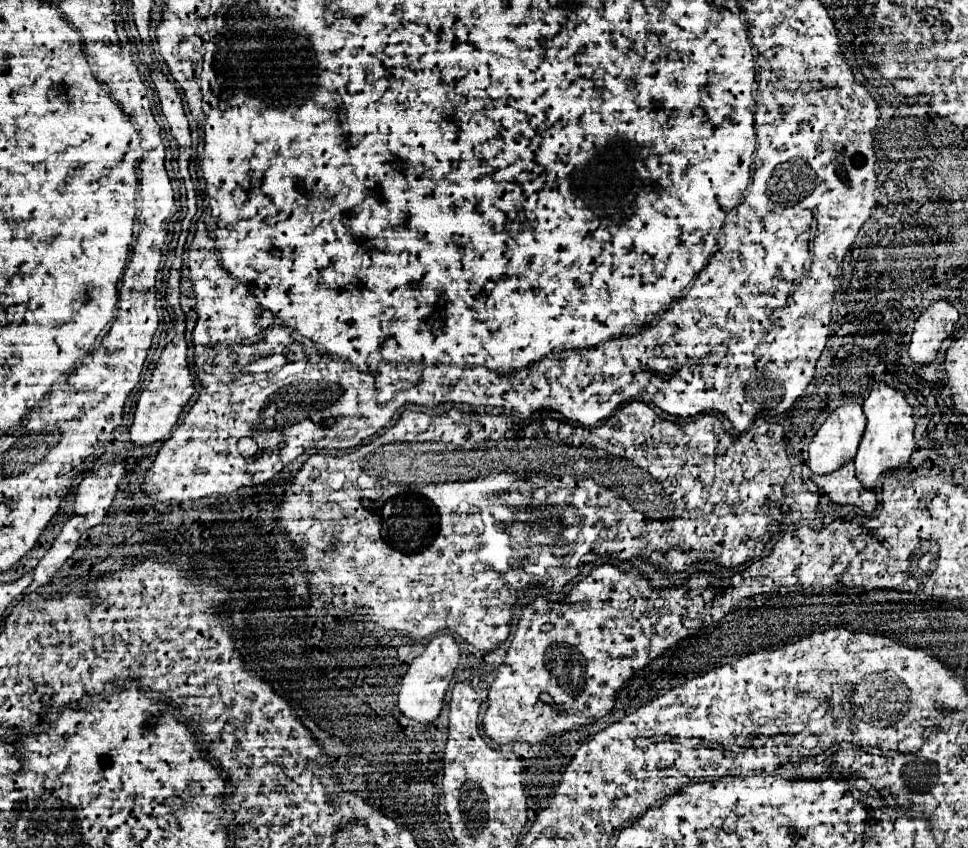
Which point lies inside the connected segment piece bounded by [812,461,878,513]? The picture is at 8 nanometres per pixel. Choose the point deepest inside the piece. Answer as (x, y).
(842, 487)

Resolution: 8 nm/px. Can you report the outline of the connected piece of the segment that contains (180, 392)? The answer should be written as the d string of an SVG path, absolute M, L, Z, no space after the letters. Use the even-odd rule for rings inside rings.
M162 351L162 359L158 359L154 367L154 375L148 387L140 393L134 423L130 427L130 441L134 447L146 447L156 441L168 439L172 427L176 425L184 405L190 401L194 393L192 375L186 363L186 351Z

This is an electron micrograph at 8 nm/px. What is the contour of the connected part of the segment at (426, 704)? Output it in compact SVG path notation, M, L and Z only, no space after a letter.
M450 635L434 637L426 645L424 653L420 657L416 657L408 667L408 673L406 673L406 677L402 681L402 687L400 687L400 693L398 693L400 711L408 719L414 719L414 721L418 721L422 725L432 725L440 715L444 695L446 695L446 689L448 689L448 685L450 685L450 681L454 677L458 661L460 661L458 643Z

